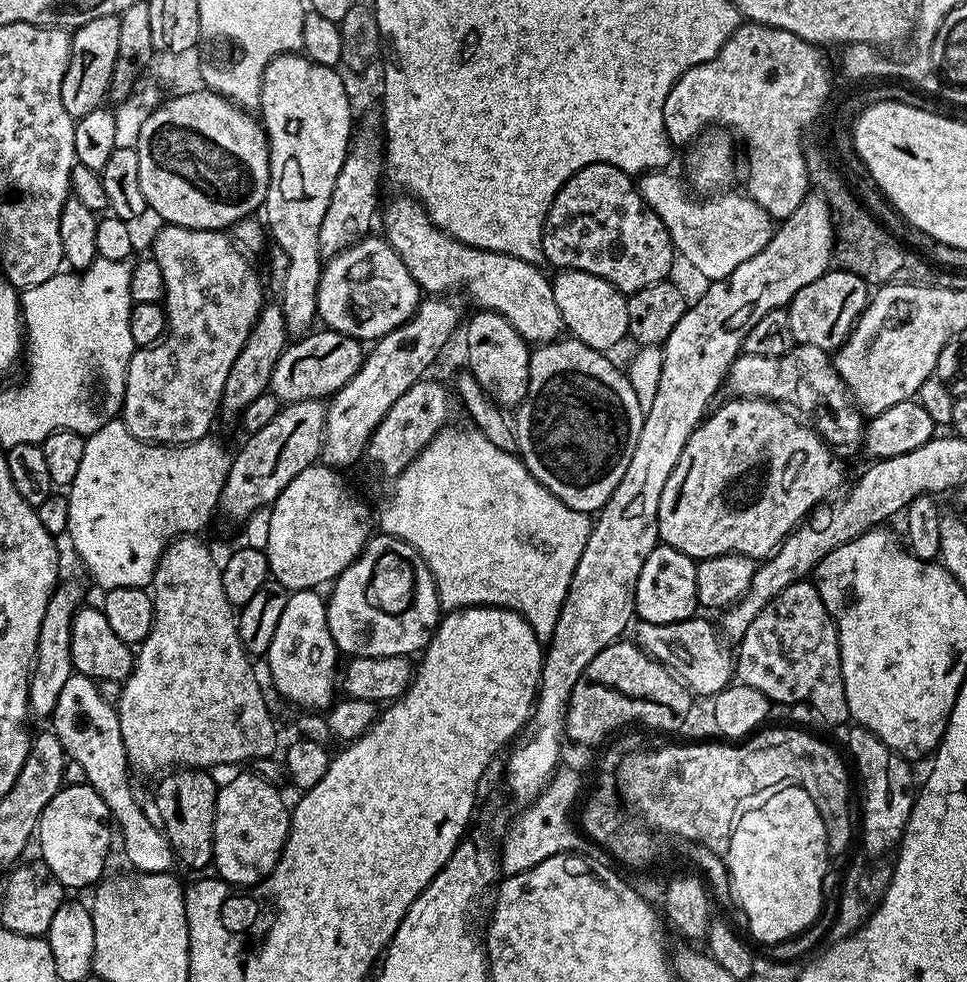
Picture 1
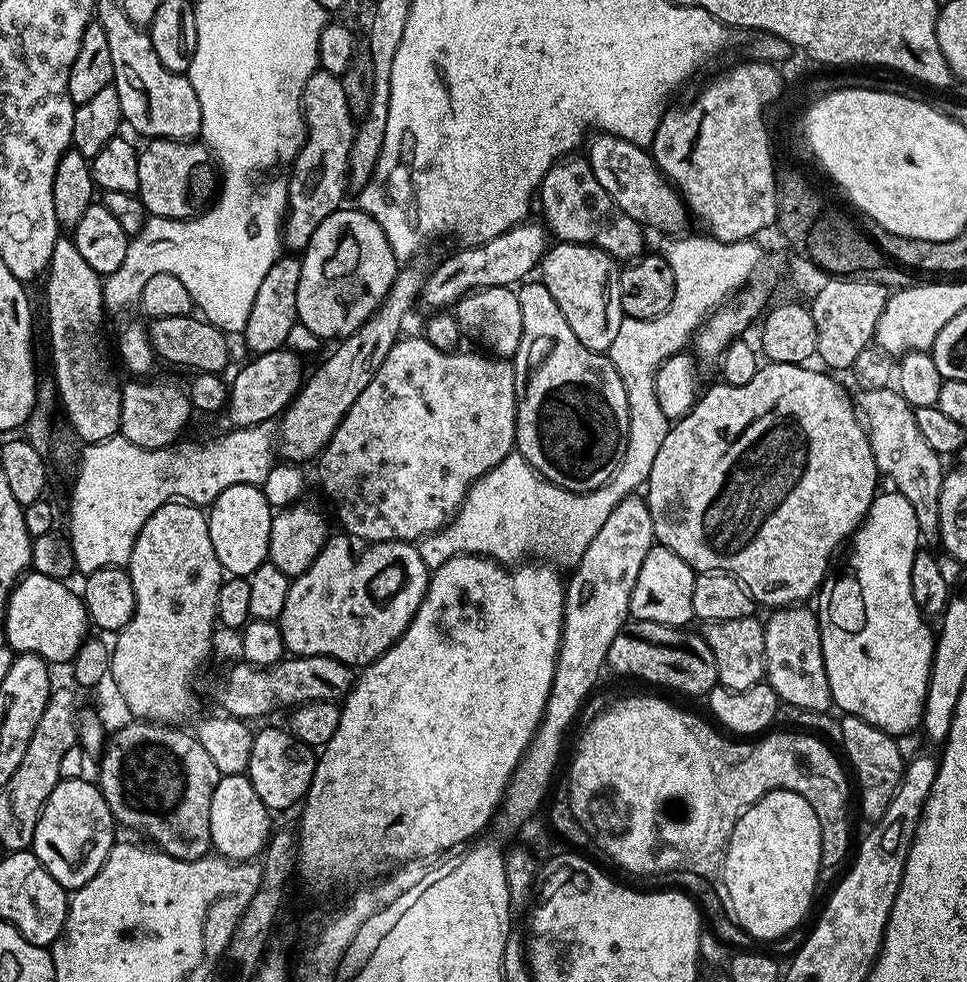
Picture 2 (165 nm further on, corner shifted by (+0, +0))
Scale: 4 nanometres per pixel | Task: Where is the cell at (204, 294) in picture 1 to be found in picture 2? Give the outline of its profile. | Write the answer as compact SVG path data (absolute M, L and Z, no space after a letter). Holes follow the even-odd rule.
M132 378L121 387L121 426L119 435L125 436L134 446L143 448L166 448L181 439L180 431L194 416L192 403L188 401L183 387L168 380L153 378Z

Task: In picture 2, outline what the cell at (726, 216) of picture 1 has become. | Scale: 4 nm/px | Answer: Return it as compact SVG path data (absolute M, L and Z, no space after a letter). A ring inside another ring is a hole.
M607 134L593 135L587 141L587 148L586 159L594 170L598 186L602 186L602 190L606 190L606 194L610 194L610 198L614 198L614 202L618 202L618 206L630 214L630 218L649 229L652 227L660 232L668 232L664 234L680 234L687 229L684 227L690 221L690 213L683 195L661 172L651 151Z

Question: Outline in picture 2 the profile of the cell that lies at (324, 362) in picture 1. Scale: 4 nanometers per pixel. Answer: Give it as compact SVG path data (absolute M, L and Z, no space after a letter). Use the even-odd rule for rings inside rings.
M287 347L261 356L253 355L251 359L252 361L230 380L226 413L228 412L229 425L232 428L249 428L255 424L275 421L300 391L300 385L306 376L306 368L304 372L303 366L300 365L301 357Z

